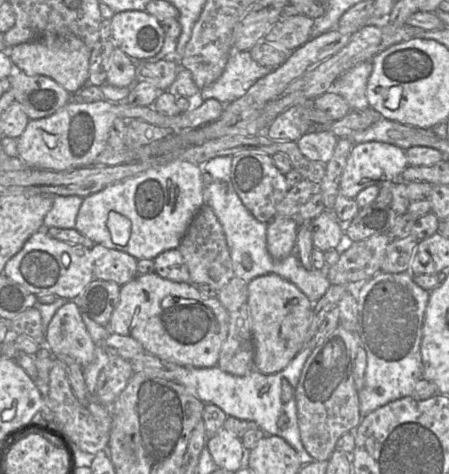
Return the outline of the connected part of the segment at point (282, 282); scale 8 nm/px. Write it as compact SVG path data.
M277 274L258 276L248 282L248 307L254 343L254 367L263 374L283 370L306 346L313 303L299 288Z

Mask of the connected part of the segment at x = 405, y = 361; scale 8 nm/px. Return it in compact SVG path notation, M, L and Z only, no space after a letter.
M410 271L378 272L355 287L359 336L365 349L367 365L364 385L358 391L361 420L375 409L411 396L422 378L422 329L430 292L418 286Z

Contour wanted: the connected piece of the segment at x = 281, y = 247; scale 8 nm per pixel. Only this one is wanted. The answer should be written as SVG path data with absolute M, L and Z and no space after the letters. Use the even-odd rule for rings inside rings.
M275 216L267 224L267 250L274 260L282 260L292 253L297 231L298 222L295 217Z

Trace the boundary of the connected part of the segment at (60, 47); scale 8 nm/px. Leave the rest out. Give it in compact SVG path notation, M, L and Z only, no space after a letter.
M70 35L18 44L10 48L8 54L21 71L28 75L48 76L73 95L88 84L91 51L80 38Z

